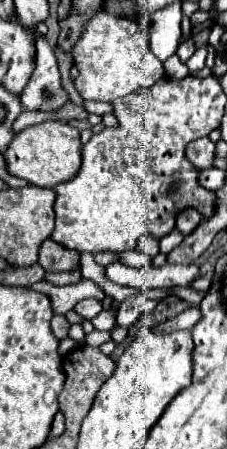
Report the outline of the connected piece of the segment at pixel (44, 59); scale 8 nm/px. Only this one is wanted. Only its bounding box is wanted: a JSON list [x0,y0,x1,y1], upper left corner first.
[21,35,69,111]

